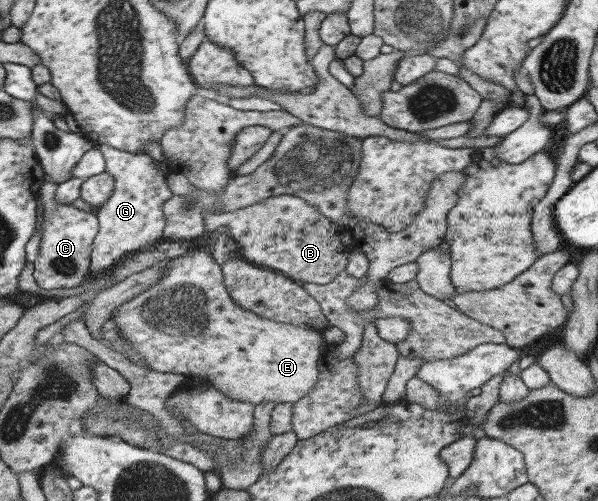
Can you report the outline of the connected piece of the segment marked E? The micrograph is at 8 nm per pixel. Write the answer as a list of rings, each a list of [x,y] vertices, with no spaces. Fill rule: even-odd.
[[[210,238],[206,239],[201,249],[168,260],[164,275],[152,287],[114,307],[108,318],[116,324],[116,332],[128,340],[128,346],[138,352],[140,360],[151,370],[184,376],[186,381],[190,377],[200,379],[207,383],[208,389],[216,388],[228,398],[254,406],[260,402],[292,404],[298,401],[316,383],[322,331],[276,322],[234,304],[224,287],[221,266],[210,256],[213,243]]]

